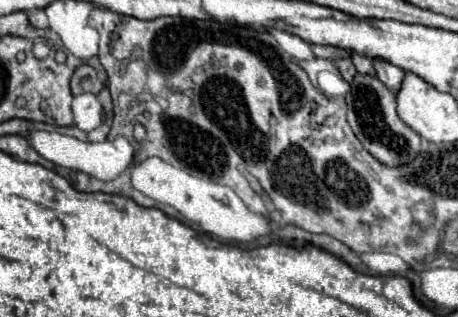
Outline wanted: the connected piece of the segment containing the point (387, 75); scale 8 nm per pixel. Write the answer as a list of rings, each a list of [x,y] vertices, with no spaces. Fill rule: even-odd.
[[[374,58],[372,60],[372,66],[376,70],[376,76],[392,90],[398,90],[400,88],[400,80],[404,78],[404,72],[400,68],[396,68],[394,64],[386,62],[386,60],[380,60],[380,58]]]

